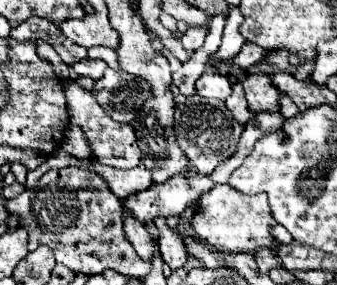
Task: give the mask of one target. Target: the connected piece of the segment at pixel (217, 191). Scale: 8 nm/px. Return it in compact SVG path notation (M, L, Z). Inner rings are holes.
M218 184L202 194L198 198L198 210L194 210L194 216L190 218L190 226L198 238L222 252L246 252L260 246L274 248L276 240L270 234L272 224L274 218L266 194L238 194L238 190L234 190L230 184Z

